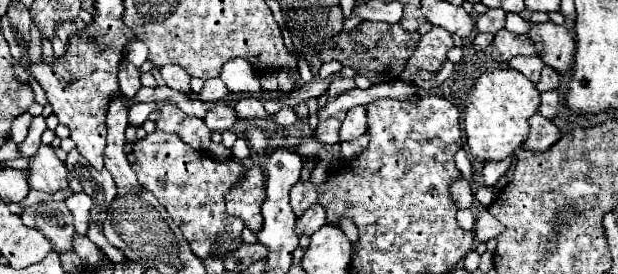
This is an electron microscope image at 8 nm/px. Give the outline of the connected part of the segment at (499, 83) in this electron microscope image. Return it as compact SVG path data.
M497 69L477 77L465 99L465 135L469 149L483 161L501 161L523 145L529 135L527 119L539 107L539 91L525 75L513 69Z

